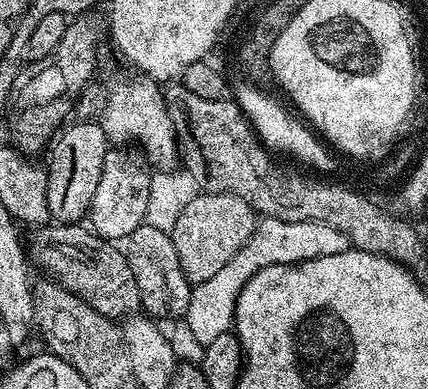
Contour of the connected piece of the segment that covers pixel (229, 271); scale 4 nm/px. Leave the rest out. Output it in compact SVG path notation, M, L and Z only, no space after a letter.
M261 217L256 223L256 231L246 245L240 248L219 272L214 272L210 280L202 280L193 285L186 315L188 330L192 333L193 340L205 347L218 340L218 336L233 329L238 296L242 288L246 288L246 284L262 268L295 266L297 262L322 256L338 256L338 252L346 252L349 248L346 235L329 226L323 226L320 222L291 222Z

